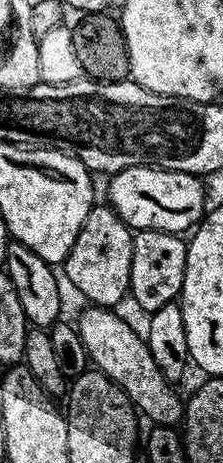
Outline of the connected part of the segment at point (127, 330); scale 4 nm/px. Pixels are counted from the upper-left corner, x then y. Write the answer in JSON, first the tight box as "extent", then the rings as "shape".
{"extent":[76,306,184,427],"shape":[[[83,306],[82,316],[76,320],[80,337],[84,341],[84,349],[89,362],[97,370],[104,372],[117,387],[130,398],[131,403],[143,416],[146,415],[154,425],[174,427],[184,419],[184,399],[178,396],[175,384],[166,380],[160,373],[160,365],[152,361],[152,353],[148,349],[145,338],[138,335],[121,319],[117,310],[108,307]]]}

